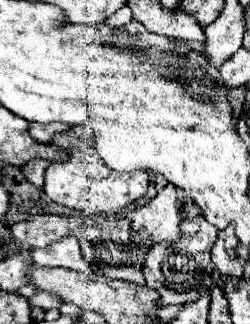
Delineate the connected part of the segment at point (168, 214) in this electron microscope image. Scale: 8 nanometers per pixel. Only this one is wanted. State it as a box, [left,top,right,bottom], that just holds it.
[124,185,180,243]

